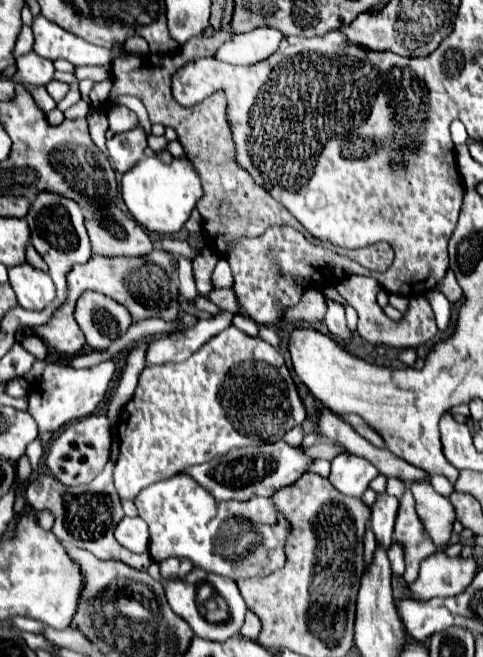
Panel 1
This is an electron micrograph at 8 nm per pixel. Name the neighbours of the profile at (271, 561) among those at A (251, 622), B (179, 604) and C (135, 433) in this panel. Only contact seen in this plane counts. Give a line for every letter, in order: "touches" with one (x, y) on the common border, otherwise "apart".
A: apart
B: touches (214, 573)
C: touches (159, 481)

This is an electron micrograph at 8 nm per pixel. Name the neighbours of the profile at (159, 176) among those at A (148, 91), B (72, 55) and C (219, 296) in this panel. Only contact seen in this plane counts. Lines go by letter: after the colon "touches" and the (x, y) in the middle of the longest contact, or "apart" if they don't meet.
A: touches (199, 176)
B: apart
C: apart

